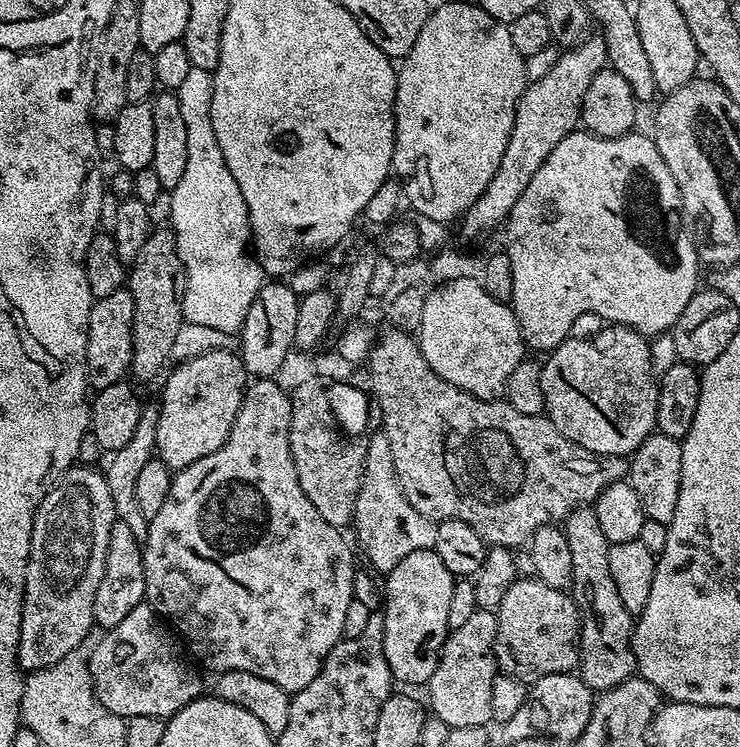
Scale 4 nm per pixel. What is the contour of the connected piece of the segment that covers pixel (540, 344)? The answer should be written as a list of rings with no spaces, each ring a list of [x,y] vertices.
[[[587,130],[571,132],[554,150],[550,150],[550,158],[538,166],[538,174],[530,178],[530,186],[522,193],[522,198],[514,202],[514,210],[510,210],[506,221],[508,228],[508,244],[506,251],[510,254],[510,266],[514,269],[514,294],[510,307],[516,313],[520,333],[524,336],[525,345],[541,354],[547,354],[557,348],[563,340],[569,339],[572,327],[579,316],[589,312],[592,316],[601,316],[608,324],[621,324],[649,338],[671,330],[678,322],[678,314],[686,310],[686,302],[698,291],[696,279],[700,276],[701,261],[696,255],[697,241],[690,235],[682,215],[678,182],[674,182],[674,174],[670,174],[670,166],[666,166],[662,154],[658,154],[658,146],[651,135],[643,136],[640,130],[627,132],[616,140],[604,140]]]

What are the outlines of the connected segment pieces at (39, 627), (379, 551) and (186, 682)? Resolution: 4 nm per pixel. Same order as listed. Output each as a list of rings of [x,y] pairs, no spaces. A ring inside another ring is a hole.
[[[73,466],[59,477],[56,485],[53,483],[47,489],[42,502],[36,511],[34,526],[32,527],[32,541],[30,542],[30,554],[28,555],[28,569],[24,579],[24,609],[22,610],[22,622],[20,623],[20,641],[16,647],[16,663],[25,673],[37,672],[46,666],[54,666],[54,662],[62,662],[70,650],[85,643],[89,639],[88,631],[94,628],[94,594],[98,594],[98,582],[102,582],[102,574],[106,566],[106,546],[110,546],[110,530],[114,526],[116,511],[114,510],[114,498],[110,498],[110,486],[106,486],[106,478],[103,471],[92,466]]]
[[[373,431],[366,440],[364,473],[351,522],[351,527],[356,528],[355,543],[358,548],[360,543],[365,558],[373,564],[371,567],[377,573],[380,571],[381,574],[387,574],[394,570],[394,566],[398,566],[398,562],[402,562],[402,558],[414,554],[414,550],[435,548],[436,525],[437,521],[418,514],[418,510],[410,506],[410,498],[406,498],[398,482],[398,474],[394,470],[394,454],[390,454],[390,438],[386,438],[383,431]]]
[[[147,602],[134,606],[118,626],[107,629],[101,636],[104,637],[92,644],[88,669],[96,696],[106,710],[125,718],[167,718],[202,694],[200,676],[188,665],[189,657],[182,651],[177,637],[165,627],[161,617]]]

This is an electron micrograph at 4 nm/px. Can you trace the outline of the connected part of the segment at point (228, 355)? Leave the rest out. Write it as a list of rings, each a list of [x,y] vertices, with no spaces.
[[[204,352],[201,356],[192,356],[185,364],[180,364],[168,376],[164,384],[164,393],[158,397],[160,417],[158,418],[158,442],[156,456],[166,466],[179,470],[198,462],[198,458],[206,458],[206,454],[214,454],[226,442],[230,430],[234,426],[234,418],[244,405],[244,390],[250,377],[244,371],[244,363],[239,355],[232,352]]]

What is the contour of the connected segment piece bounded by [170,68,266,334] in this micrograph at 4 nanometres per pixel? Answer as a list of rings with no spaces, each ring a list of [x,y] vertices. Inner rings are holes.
[[[192,68],[182,81],[182,86],[174,91],[178,106],[182,106],[182,118],[186,122],[186,171],[182,173],[182,182],[178,182],[178,186],[170,190],[170,227],[176,236],[178,254],[182,258],[188,279],[184,284],[184,318],[196,328],[236,334],[243,328],[246,314],[258,290],[266,282],[266,273],[250,251],[246,202],[242,198],[242,190],[238,190],[238,182],[234,182],[234,174],[230,174],[230,166],[226,166],[226,158],[222,158],[222,146],[218,146],[218,137],[214,135],[214,122],[210,122],[212,73]]]

